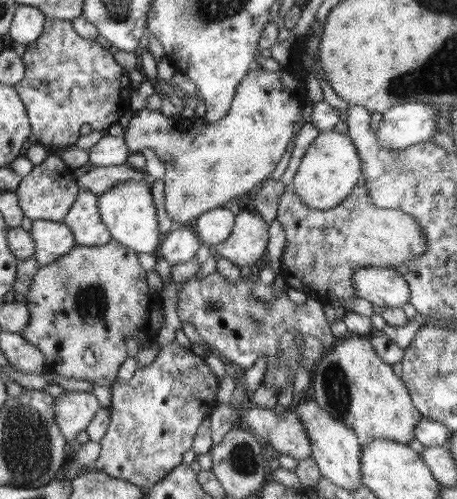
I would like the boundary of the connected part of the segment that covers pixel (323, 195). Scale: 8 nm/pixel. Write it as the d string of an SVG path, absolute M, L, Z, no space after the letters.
M330 130L320 132L312 145L306 149L294 175L294 185L291 189L306 205L317 210L328 210L340 205L356 184L363 180L362 158L353 140L347 133Z

